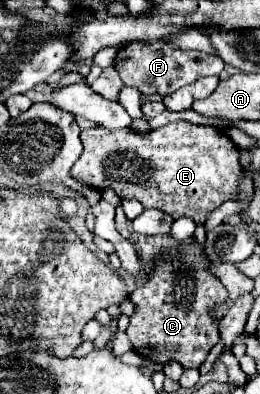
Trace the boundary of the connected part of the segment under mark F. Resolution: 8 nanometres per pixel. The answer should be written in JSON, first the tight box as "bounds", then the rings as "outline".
{"bounds":[116,42,224,94],"outline":[[[138,42],[132,46],[124,46],[116,56],[116,68],[124,84],[138,88],[142,94],[172,94],[178,88],[192,84],[200,76],[220,74],[224,70],[224,62],[220,56],[196,52],[196,50],[176,50],[168,42]]]}

